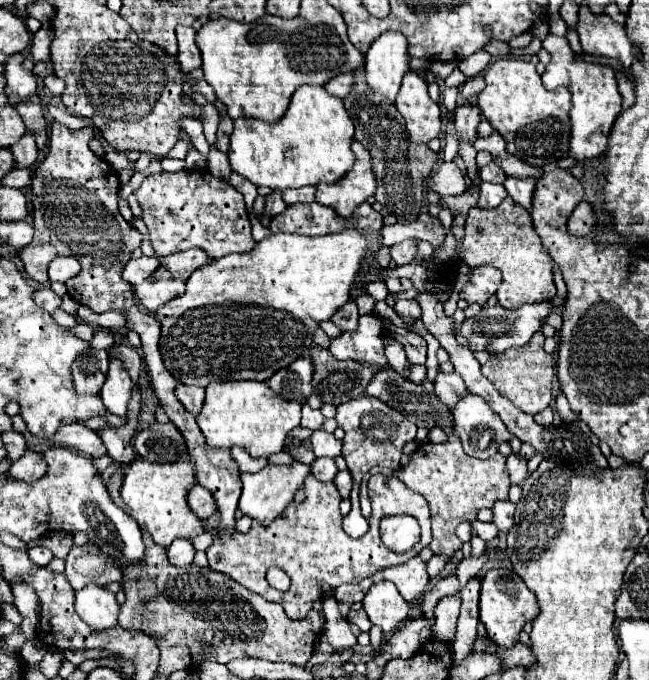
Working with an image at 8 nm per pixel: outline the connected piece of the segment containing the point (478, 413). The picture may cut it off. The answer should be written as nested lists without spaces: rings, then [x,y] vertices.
[[[468,391],[454,405],[452,415],[454,415],[454,433],[462,439],[464,453],[468,453],[470,457],[488,459],[488,457],[492,457],[496,453],[496,447],[500,443],[510,441],[510,437],[512,437],[512,433],[506,429],[506,425],[502,423],[502,419],[490,409],[490,405],[482,397],[476,397],[476,395],[468,393]]]

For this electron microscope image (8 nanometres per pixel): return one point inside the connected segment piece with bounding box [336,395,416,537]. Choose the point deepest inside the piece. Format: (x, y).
(375, 434)

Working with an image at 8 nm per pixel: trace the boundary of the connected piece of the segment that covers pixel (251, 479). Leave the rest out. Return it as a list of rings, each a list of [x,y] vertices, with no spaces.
[[[294,461],[292,465],[272,465],[268,463],[264,469],[260,469],[258,473],[242,473],[242,495],[240,495],[240,511],[260,523],[270,523],[274,521],[284,509],[286,505],[294,499],[296,489],[302,487],[306,475],[310,473],[308,465],[302,465],[298,461]]]

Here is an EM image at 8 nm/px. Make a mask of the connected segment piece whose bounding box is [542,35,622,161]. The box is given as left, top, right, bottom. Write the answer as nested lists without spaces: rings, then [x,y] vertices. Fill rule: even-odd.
[[[550,35],[542,41],[542,47],[552,55],[552,61],[546,65],[546,71],[542,75],[544,87],[556,89],[556,87],[564,85],[572,93],[572,109],[570,109],[572,137],[570,137],[568,155],[578,161],[594,159],[594,157],[602,155],[608,145],[608,133],[610,133],[616,117],[622,111],[622,95],[618,93],[616,71],[606,65],[586,63],[584,59],[576,61],[578,55],[570,49],[566,37]]]

